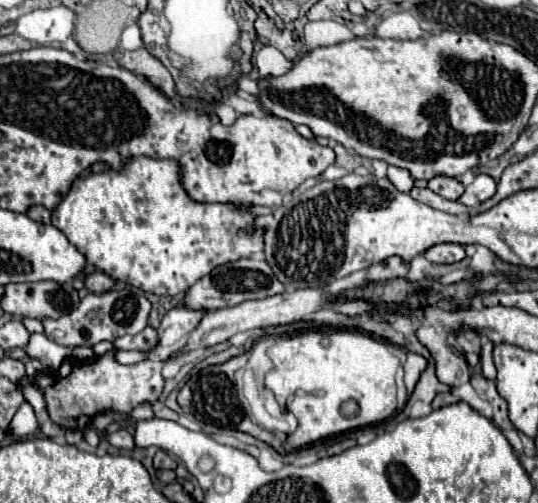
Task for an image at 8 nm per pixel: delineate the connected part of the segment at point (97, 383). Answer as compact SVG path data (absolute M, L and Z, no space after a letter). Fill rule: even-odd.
M116 349L98 359L92 359L90 363L82 363L82 367L72 365L72 361L66 361L58 369L58 373L42 373L34 379L34 383L46 397L48 411L54 423L64 429L86 429L92 423L94 415L100 411L130 413L140 403L154 405L158 401L164 389L164 379L160 375L164 363L144 359L134 365L120 365L116 363L114 353Z

